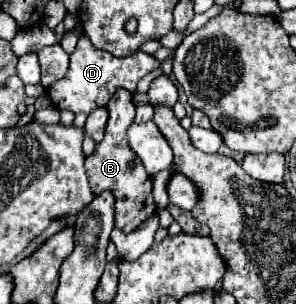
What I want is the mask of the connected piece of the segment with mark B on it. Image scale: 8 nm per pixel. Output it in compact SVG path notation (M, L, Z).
M116 91L112 99L106 105L108 109L108 125L104 139L96 145L96 151L86 157L86 175L90 181L90 187L94 193L102 193L104 189L110 189L116 197L116 227L124 233L134 231L138 225L142 225L154 211L154 199L152 199L152 177L146 173L140 159L132 153L126 137L128 125L134 123L134 103L130 91Z

